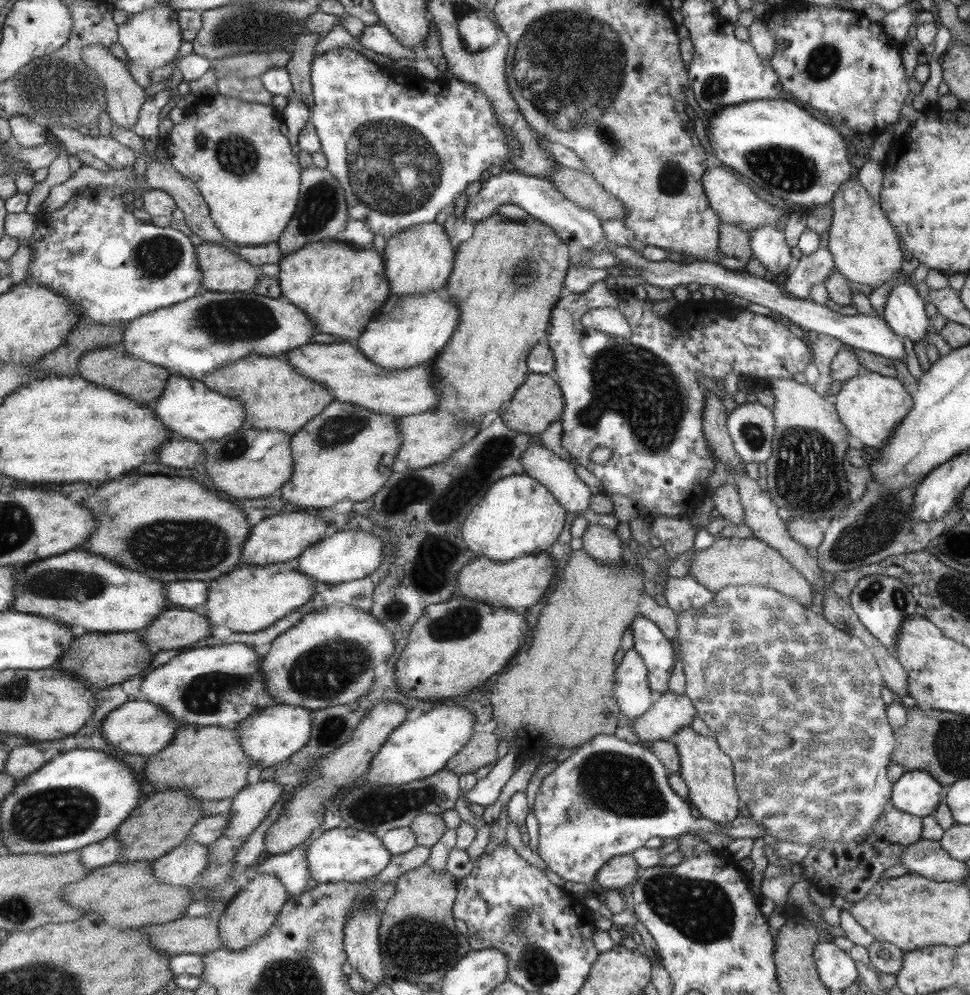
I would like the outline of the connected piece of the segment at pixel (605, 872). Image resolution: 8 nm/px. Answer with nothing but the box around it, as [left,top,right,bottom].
[596,854,639,891]

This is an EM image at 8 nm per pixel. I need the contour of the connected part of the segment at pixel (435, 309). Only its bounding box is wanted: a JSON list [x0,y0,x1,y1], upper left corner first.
[354,287,459,369]

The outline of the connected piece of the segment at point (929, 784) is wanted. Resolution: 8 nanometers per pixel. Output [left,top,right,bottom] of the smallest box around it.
[889,772,943,818]

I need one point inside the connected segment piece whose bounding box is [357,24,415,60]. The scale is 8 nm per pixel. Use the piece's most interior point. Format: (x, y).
(375, 38)

